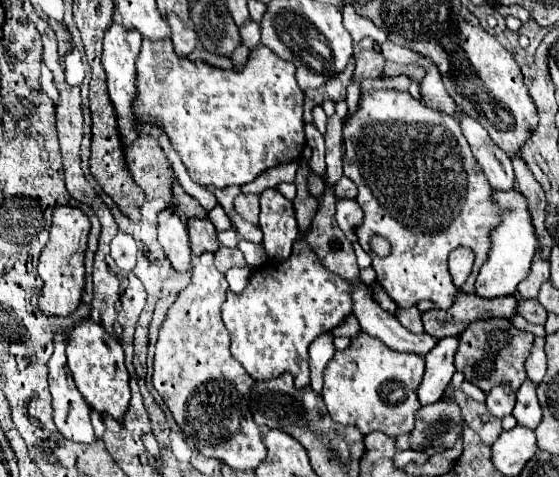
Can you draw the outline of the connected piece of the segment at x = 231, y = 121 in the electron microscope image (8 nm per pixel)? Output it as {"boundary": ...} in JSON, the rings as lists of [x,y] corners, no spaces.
{"boundary":[[[143,37],[135,69],[137,99],[133,101],[133,109],[137,111],[137,123],[149,125],[149,121],[153,121],[153,125],[159,125],[169,137],[171,147],[181,157],[189,177],[203,187],[241,187],[253,181],[265,169],[297,159],[305,149],[303,91],[295,81],[295,67],[293,63],[271,53],[265,45],[249,53],[243,69],[219,69],[203,61],[177,57],[169,39],[153,43],[151,39]]]}

